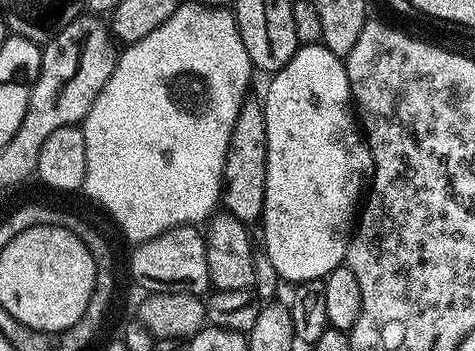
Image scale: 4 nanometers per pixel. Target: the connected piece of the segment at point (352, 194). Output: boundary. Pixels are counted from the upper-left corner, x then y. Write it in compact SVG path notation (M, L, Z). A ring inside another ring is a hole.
M320 44L301 46L288 64L268 81L269 87L263 97L267 120L267 188L259 219L259 226L265 229L263 251L279 278L286 283L300 284L316 278L323 280L336 266L345 262L359 203L373 169L373 157L355 117L344 61L335 56L335 52Z

